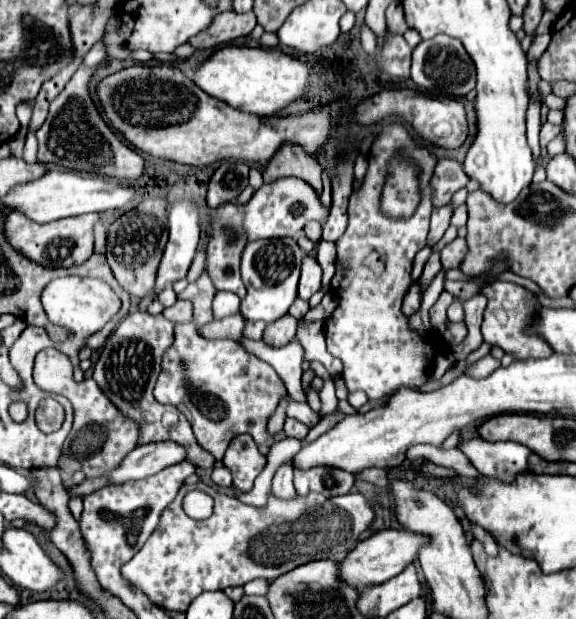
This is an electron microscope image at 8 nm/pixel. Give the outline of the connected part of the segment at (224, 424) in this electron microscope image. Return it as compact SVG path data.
M203 271L195 283L179 293L179 299L193 303L193 323L175 325L175 343L163 355L161 373L153 395L159 403L177 407L189 419L191 427L195 421L197 443L221 461L229 441L239 433L249 433L255 443L269 447L285 437L285 433L271 437L267 433L267 419L275 413L279 401L287 395L287 389L271 365L247 353L235 341L209 341L197 333L199 325L213 319L211 299L215 293L217 291L207 271Z

